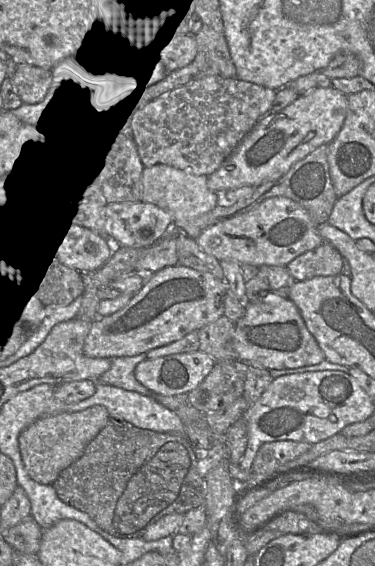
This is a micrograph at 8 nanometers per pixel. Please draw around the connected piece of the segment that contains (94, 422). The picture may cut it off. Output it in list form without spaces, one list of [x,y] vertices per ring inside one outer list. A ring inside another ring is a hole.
[[[95,405],[80,412],[43,417],[32,423],[18,438],[21,458],[29,476],[39,484],[52,485],[64,469],[83,455],[109,418],[104,406]]]

